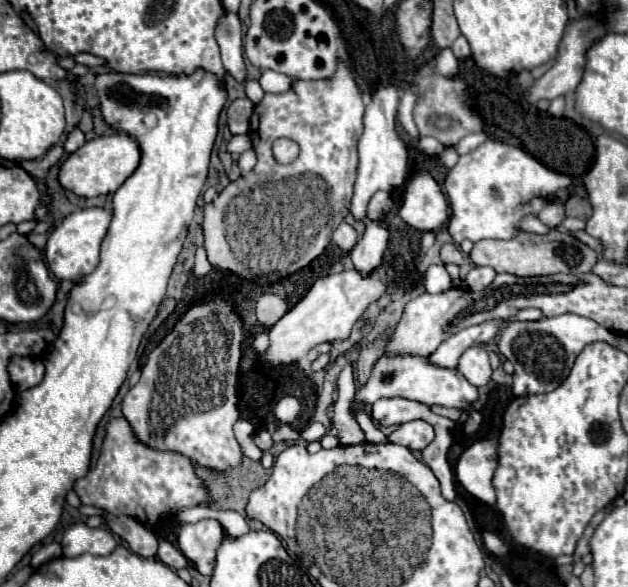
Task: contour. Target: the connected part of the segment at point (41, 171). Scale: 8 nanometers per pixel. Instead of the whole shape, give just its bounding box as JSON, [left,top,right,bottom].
[20,145,64,179]

